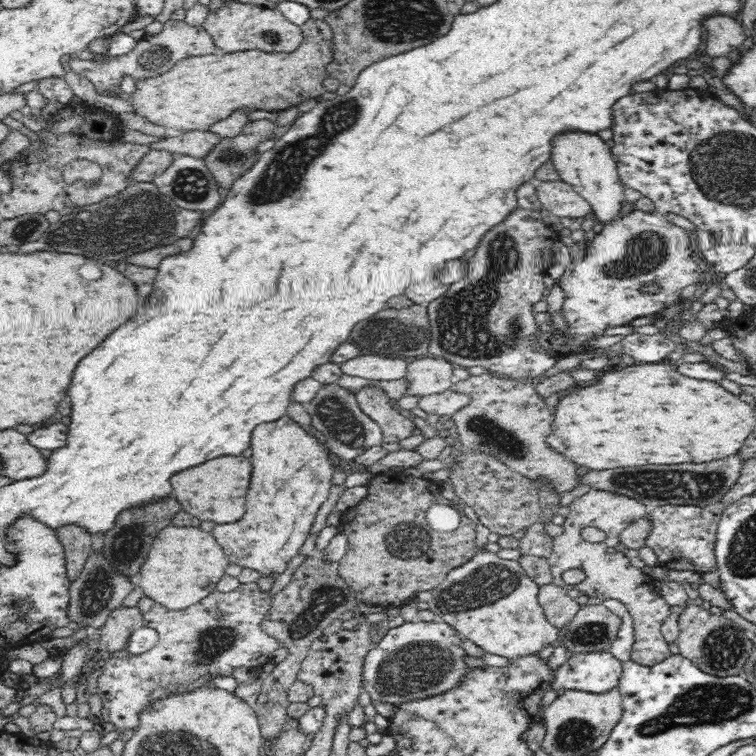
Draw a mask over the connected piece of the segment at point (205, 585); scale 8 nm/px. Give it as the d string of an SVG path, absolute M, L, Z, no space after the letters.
M166 528L158 534L152 550L138 572L142 572L138 586L144 594L162 606L173 611L181 611L198 604L206 596L216 591L224 570L230 566L222 546L216 538L200 528Z

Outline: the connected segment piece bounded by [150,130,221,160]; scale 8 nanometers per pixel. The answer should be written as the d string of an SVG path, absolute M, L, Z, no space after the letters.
M207 130L188 131L180 132L180 134L166 138L166 140L150 144L150 146L152 149L168 150L178 155L204 160L214 150L214 146L220 144L220 141L219 136L210 134Z

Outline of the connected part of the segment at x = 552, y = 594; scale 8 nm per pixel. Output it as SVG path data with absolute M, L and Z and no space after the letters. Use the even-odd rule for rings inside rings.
M553 582L538 587L537 599L548 622L561 632L567 628L576 613L583 607L580 602L576 602L568 595L568 590Z

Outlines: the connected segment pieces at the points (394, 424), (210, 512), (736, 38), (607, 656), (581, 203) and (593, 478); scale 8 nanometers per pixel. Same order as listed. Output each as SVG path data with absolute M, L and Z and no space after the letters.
M364 386L355 393L362 410L380 425L383 442L400 442L414 436L416 422L401 414L398 407L392 407L392 400L382 386Z
M218 456L192 468L176 472L172 478L172 494L180 508L200 520L218 524L240 520L246 512L246 488L250 484L250 460L246 456Z
M733 18L708 20L706 28L708 28L708 33L705 34L708 38L706 52L710 59L724 58L724 56L736 57L742 44L746 42L746 32Z
M610 650L573 653L554 675L550 689L608 692L618 686L622 674L623 662Z
M566 181L534 182L543 208L558 217L586 218L591 214L590 204L579 196Z
M738 458L728 460L716 460L706 464L672 464L672 466L640 466L640 468L614 468L614 470L602 470L602 472L586 472L583 476L577 475L576 486L586 486L590 490L600 492L613 492L628 498L640 501L642 504L656 509L660 506L674 506L677 504L709 505L718 502L722 495L730 488L731 484L738 478L739 469L742 468L742 461Z

